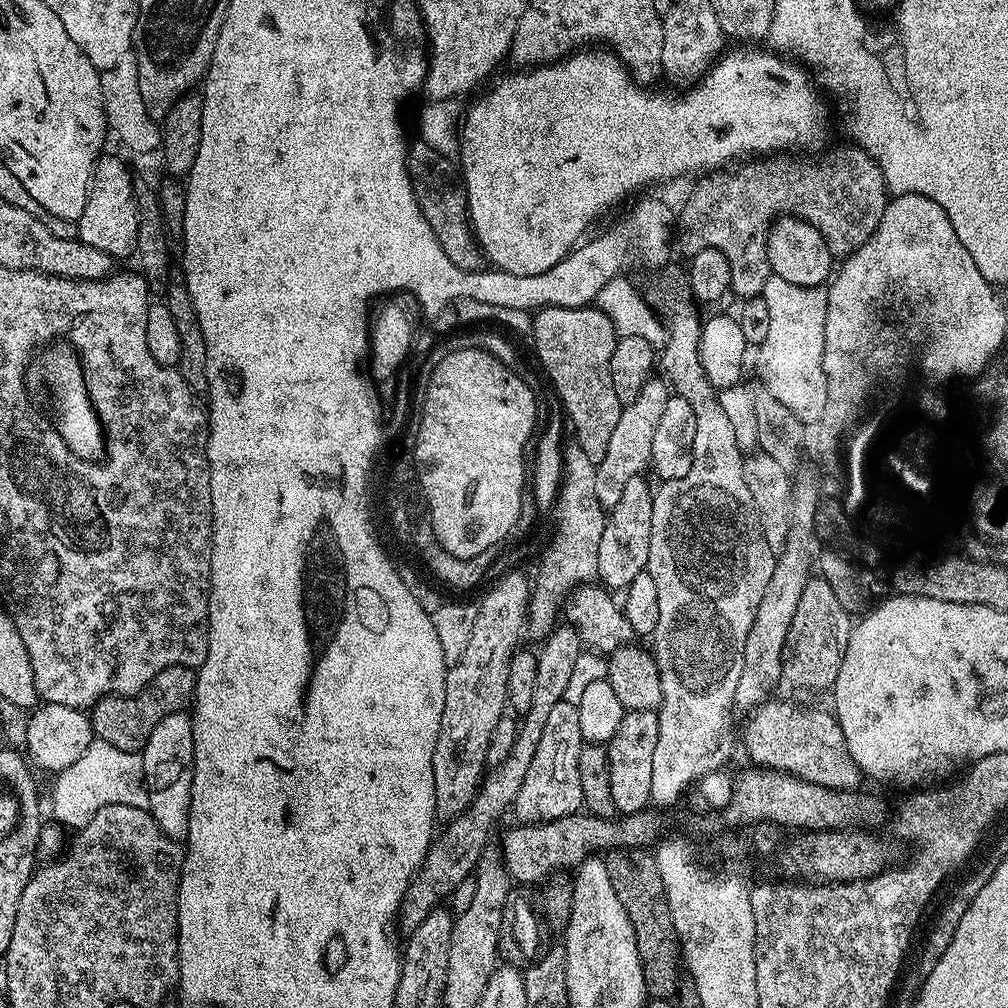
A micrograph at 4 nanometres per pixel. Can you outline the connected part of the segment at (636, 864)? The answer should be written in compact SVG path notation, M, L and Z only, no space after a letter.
M613 848L604 856L604 861L610 874L610 882L614 882L614 890L622 906L626 906L626 914L634 926L638 958L649 997L653 1000L675 997L678 992L676 964L678 968L678 959L682 953L670 918L655 855L648 848Z

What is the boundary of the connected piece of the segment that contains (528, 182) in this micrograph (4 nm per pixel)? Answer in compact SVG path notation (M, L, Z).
M588 46L559 60L554 60L550 64L528 66L523 70L516 70L520 72L512 72L509 76L502 77L489 92L481 91L479 93L481 96L469 108L467 105L462 116L458 133L458 157L460 156L458 172L462 177L464 193L468 199L470 227L487 263L493 269L509 271L510 274L542 274L581 243L580 235L591 226L595 216L602 215L607 208L614 207L619 200L626 199L631 192L636 192L647 184L660 184L663 180L672 180L675 176L688 176L691 172L707 174L724 170L733 162L759 157L756 156L759 152L780 154L778 152L783 148L804 148L807 144L818 143L828 132L828 108L824 105L825 97L822 92L822 97L820 97L820 92L816 89L817 81L810 75L809 69L795 59L777 54L772 50L759 52L756 49L759 47L756 46L745 48L748 48L745 52L725 51L704 73L702 82L693 83L689 87L693 88L689 92L682 93L681 96L671 96L668 92L651 92L648 89L651 87L641 86L628 71L624 61L604 46Z

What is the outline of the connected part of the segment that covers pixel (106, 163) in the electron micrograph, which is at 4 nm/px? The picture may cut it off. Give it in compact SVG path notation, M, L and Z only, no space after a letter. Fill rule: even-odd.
M101 155L92 169L92 188L88 191L86 210L82 210L78 221L78 238L94 250L102 250L107 256L132 256L138 238L138 212L132 185L134 176L116 156Z

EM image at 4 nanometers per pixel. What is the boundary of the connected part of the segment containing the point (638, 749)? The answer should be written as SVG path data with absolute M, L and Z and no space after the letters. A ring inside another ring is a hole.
M625 711L614 738L606 745L608 749L608 769L610 770L610 794L614 794L617 813L629 816L645 811L652 804L650 794L650 774L654 767L654 749L658 742L658 711Z

